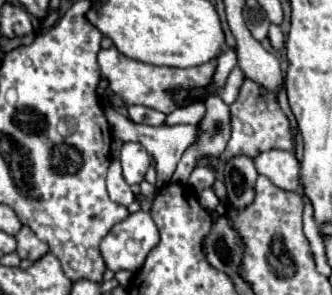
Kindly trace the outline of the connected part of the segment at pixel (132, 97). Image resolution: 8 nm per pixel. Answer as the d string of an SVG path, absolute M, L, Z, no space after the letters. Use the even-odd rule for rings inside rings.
M114 46L108 48L108 50L100 50L100 54L98 54L98 66L102 70L102 76L108 78L110 90L116 96L120 96L128 106L140 104L140 106L148 106L148 108L160 110L164 114L170 114L178 106L176 100L174 100L174 92L210 86L212 80L214 80L216 62L218 60L212 58L210 62L206 62L202 66L180 70L180 68L166 68L166 66L152 66L152 64L138 62L134 58L128 58L124 54L120 54Z

